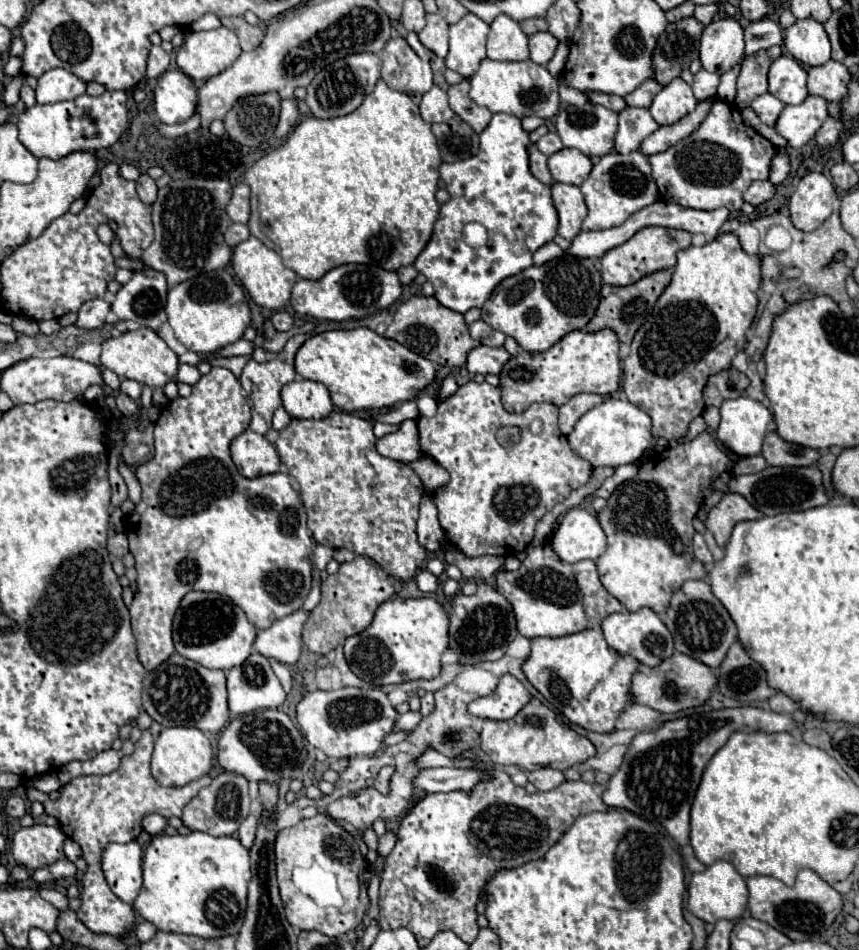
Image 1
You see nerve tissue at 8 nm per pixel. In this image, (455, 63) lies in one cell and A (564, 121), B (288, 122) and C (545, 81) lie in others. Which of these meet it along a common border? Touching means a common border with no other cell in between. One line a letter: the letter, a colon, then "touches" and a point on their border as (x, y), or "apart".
A: apart
B: apart
C: touches (477, 69)

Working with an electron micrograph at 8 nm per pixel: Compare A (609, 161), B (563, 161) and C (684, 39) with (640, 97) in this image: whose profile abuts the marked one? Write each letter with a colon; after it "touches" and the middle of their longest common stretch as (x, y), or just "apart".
A: apart
B: apart
C: touches (657, 82)

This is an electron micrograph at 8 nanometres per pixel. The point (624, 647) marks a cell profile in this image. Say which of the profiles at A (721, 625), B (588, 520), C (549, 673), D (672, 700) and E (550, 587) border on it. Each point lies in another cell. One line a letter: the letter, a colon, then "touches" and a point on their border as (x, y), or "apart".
A: touches (668, 630)
B: apart
C: touches (616, 649)
D: touches (662, 660)
E: touches (608, 615)

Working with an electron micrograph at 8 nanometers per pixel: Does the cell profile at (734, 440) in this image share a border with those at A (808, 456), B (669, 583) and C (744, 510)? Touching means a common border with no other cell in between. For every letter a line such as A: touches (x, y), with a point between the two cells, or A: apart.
A: touches (763, 439)
B: touches (721, 446)
C: apart

